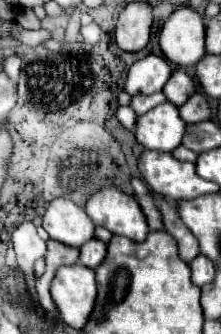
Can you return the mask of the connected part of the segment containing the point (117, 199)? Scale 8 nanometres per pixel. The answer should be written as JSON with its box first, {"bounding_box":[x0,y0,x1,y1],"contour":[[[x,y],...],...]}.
{"bounding_box":[86,187,148,241],"contour":[[[114,187],[100,189],[92,195],[86,203],[86,213],[96,225],[106,227],[114,235],[122,235],[132,241],[144,241],[148,235],[146,217],[138,201]]]}

